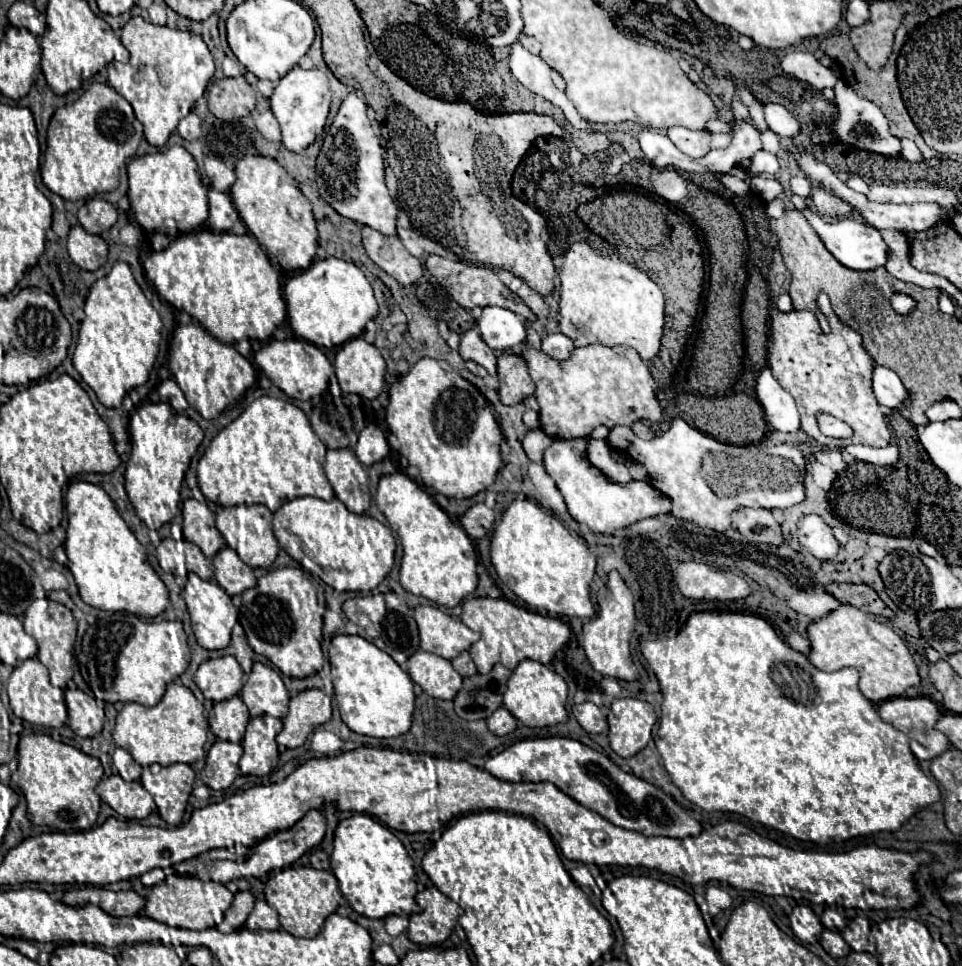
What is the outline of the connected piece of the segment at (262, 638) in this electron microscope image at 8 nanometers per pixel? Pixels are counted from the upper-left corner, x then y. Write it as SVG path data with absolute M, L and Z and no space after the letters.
M291 566L271 570L267 576L259 578L255 588L245 590L241 598L243 598L243 606L239 608L239 624L243 626L247 634L247 642L257 654L269 658L283 672L283 676L289 676L289 678L305 678L321 670L325 660L321 652L325 592L323 592L323 586L309 572L291 568Z

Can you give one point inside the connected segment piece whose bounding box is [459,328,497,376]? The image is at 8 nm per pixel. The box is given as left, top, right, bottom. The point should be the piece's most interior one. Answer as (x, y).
(471, 347)

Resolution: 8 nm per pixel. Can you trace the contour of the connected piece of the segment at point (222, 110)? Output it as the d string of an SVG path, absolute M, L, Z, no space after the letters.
M221 78L209 86L209 110L221 120L235 120L247 116L255 108L255 90L243 78Z

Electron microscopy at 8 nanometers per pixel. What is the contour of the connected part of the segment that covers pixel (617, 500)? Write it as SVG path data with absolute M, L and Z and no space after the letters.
M555 440L543 456L543 466L547 474L555 480L561 490L569 514L579 522L587 524L593 532L611 534L613 530L625 528L641 518L667 514L671 510L669 498L665 498L659 490L655 490L649 482L629 482L615 484L609 482L607 476L597 470L587 458L587 440Z

